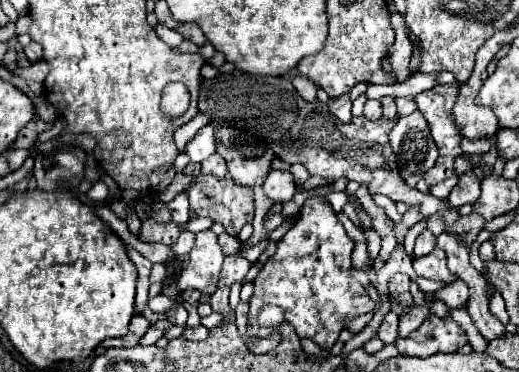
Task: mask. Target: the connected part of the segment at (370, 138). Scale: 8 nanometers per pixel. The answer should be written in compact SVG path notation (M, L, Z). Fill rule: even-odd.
M233 70L229 74L219 74L213 80L205 80L199 92L199 112L207 114L211 118L213 124L217 126L233 126L233 128L241 128L247 130L251 134L255 134L257 138L263 138L271 150L277 154L277 158L295 164L301 162L311 176L321 176L325 180L339 180L339 178L347 178L347 180L355 180L363 186L367 186L371 190L371 194L385 194L389 196L393 202L405 202L407 206L419 206L421 214L425 218L433 216L435 212L441 212L441 218L445 222L445 232L449 232L449 228L461 218L457 208L451 208L447 200L435 198L431 194L423 194L417 188L409 188L409 184L405 184L405 180L401 180L399 176L399 166L395 164L395 156L389 144L387 134L391 132L391 128L395 126L395 120L365 120L365 116L353 118L349 124L343 124L339 118L335 118L327 104L321 104L319 100L307 102L303 100L297 90L291 84L291 78L287 76L255 76L249 72L241 72L241 70Z

